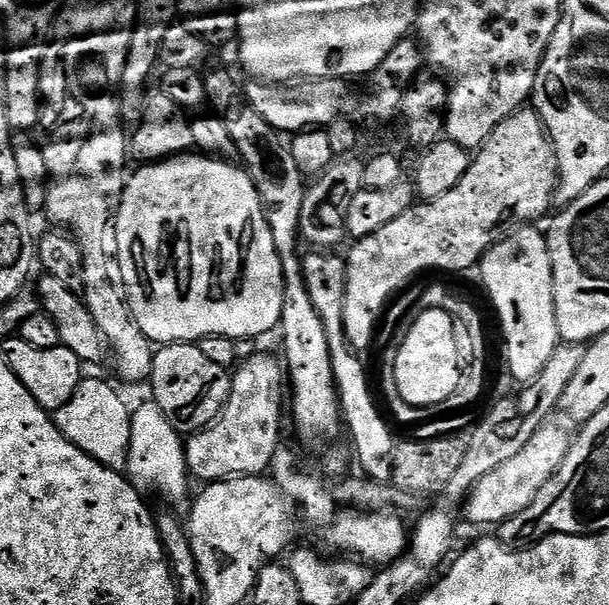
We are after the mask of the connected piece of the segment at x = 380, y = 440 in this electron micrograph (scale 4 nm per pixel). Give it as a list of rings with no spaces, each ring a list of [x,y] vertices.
[[[309,250],[304,253],[301,265],[303,278],[307,282],[307,294],[311,294],[311,302],[315,302],[315,310],[323,322],[331,350],[333,377],[337,382],[337,392],[341,402],[343,424],[349,428],[349,436],[353,439],[353,448],[357,451],[357,460],[366,477],[382,482],[392,481],[393,450],[395,439],[389,429],[390,421],[381,417],[377,404],[373,401],[373,392],[369,389],[369,376],[361,365],[362,357],[349,347],[345,337],[343,324],[343,308],[345,306],[345,260],[325,250]]]

